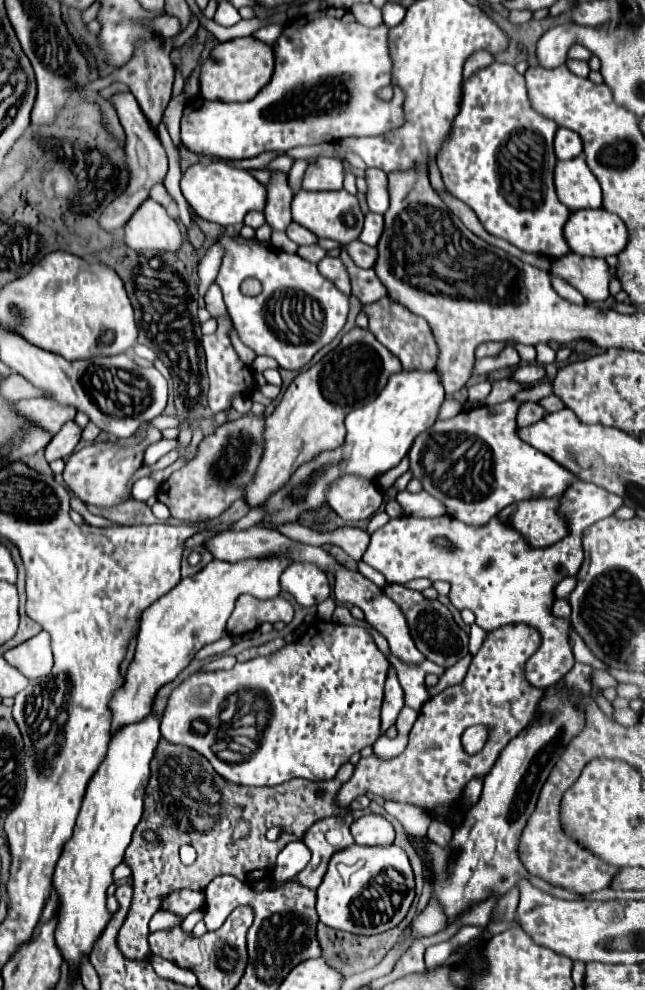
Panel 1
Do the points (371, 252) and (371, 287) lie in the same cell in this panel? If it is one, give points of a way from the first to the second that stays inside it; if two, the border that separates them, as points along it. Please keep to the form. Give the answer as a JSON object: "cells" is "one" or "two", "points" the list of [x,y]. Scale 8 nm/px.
{"cells":"two","points":[[345,248],[349,252],[349,255],[353,258],[355,265],[358,265],[363,269],[373,268]]}

